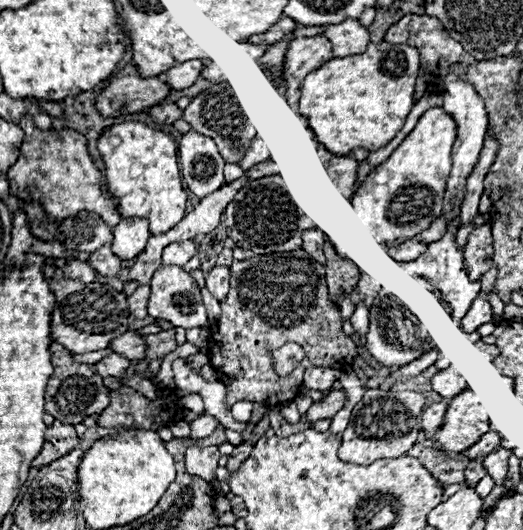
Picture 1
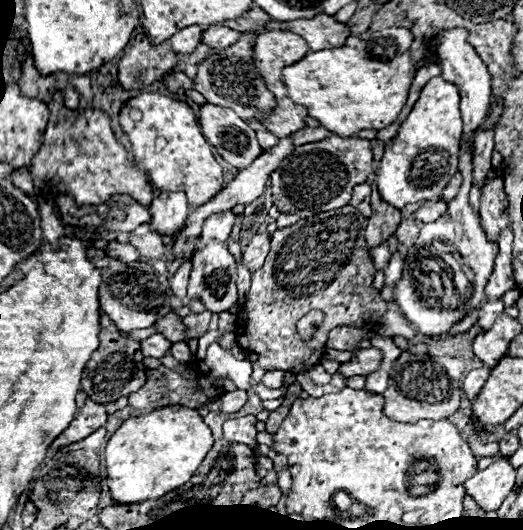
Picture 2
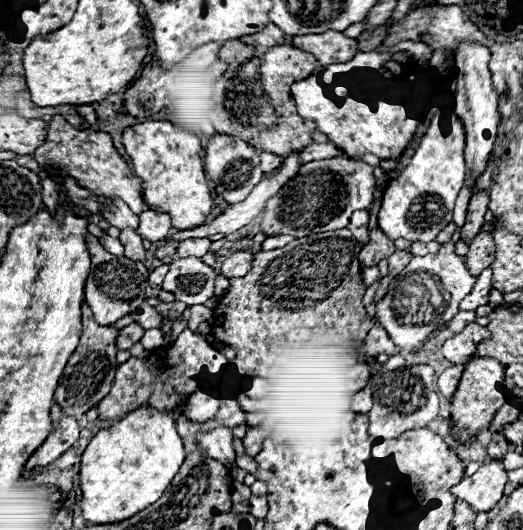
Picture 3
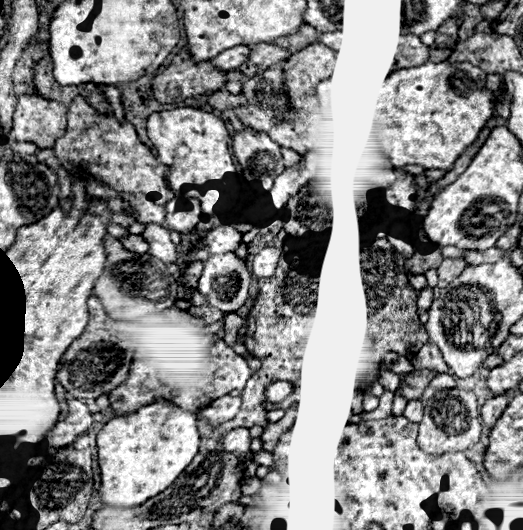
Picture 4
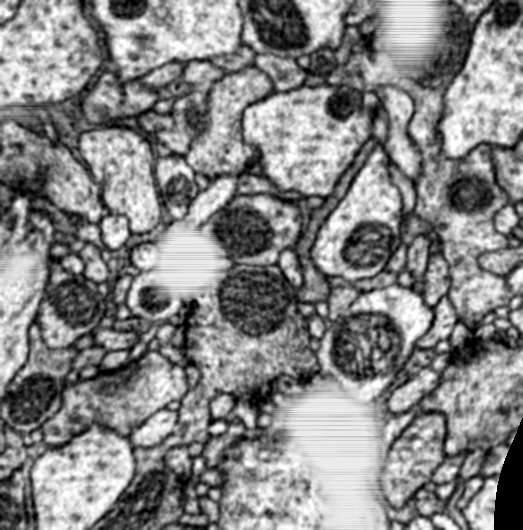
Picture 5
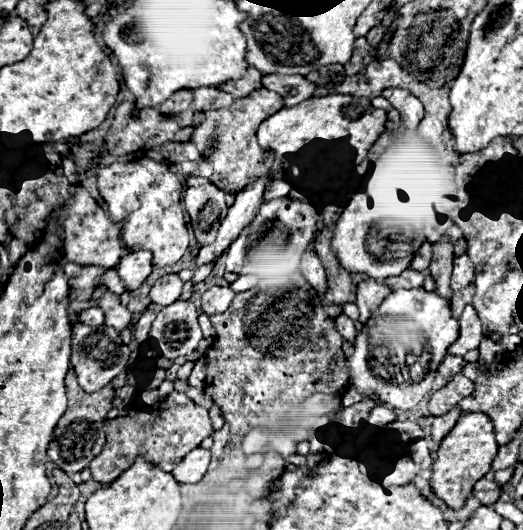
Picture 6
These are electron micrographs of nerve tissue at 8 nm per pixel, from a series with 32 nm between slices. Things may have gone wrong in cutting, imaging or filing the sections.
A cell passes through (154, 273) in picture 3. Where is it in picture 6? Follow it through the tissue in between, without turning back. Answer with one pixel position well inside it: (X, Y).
(144, 326)

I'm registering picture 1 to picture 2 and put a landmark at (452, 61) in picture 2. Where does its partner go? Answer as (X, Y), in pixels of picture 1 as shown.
(452, 94)

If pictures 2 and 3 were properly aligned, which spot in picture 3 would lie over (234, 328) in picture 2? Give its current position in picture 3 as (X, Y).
(210, 319)

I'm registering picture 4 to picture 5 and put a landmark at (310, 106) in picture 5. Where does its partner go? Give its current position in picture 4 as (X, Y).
(431, 82)

